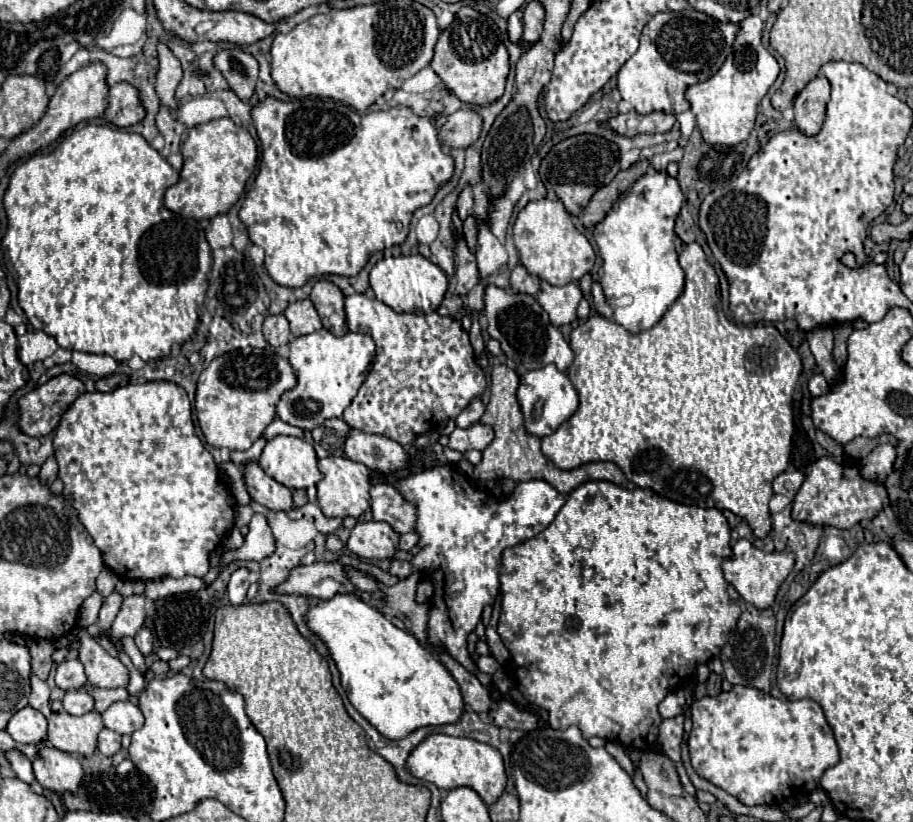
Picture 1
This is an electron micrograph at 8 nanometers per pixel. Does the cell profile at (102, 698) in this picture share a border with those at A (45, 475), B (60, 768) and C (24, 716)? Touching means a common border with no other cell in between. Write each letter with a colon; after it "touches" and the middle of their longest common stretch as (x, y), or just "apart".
A: apart
B: apart
C: apart

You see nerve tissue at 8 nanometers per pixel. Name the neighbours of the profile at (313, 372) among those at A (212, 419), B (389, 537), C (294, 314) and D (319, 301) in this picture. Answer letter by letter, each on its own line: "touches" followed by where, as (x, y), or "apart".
A: touches (289, 389)
B: apart
C: touches (309, 333)
D: touches (333, 333)

